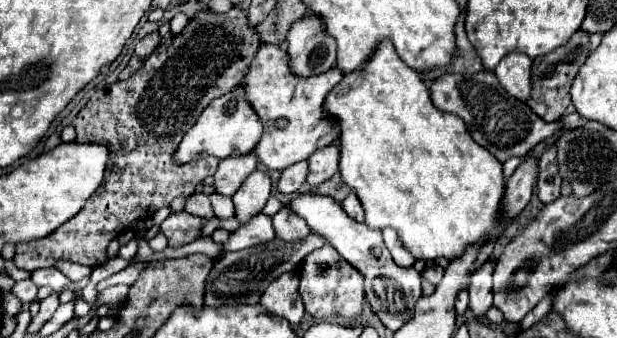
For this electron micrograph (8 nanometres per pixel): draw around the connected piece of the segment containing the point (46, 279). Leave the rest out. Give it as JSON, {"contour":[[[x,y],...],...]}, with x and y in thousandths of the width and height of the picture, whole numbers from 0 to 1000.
{"contour":[[[60,796],[53,814],[50,814],[50,825],[53,825],[53,837],[57,843],[79,843],[79,849],[86,849],[89,861],[99,861],[105,843],[112,843],[115,831],[102,814],[102,808],[96,808],[92,796]]]}

